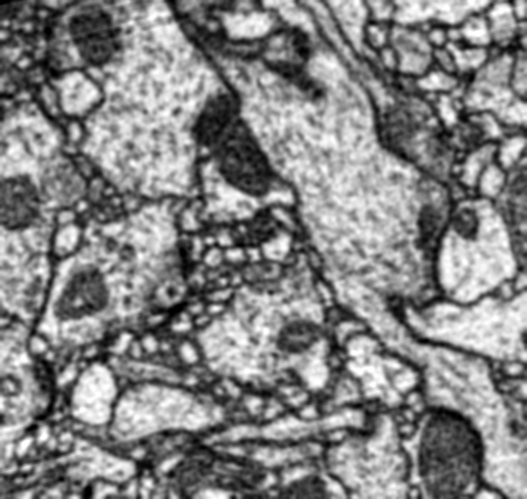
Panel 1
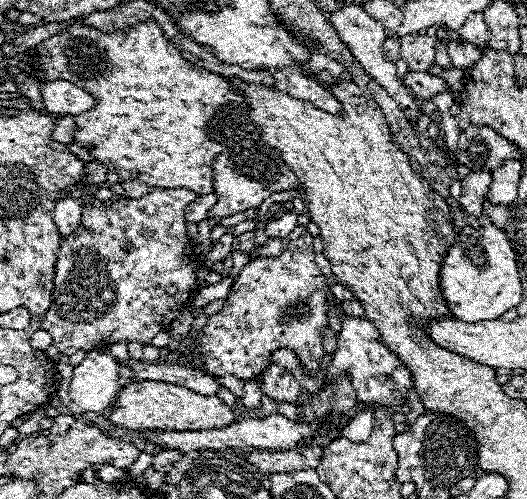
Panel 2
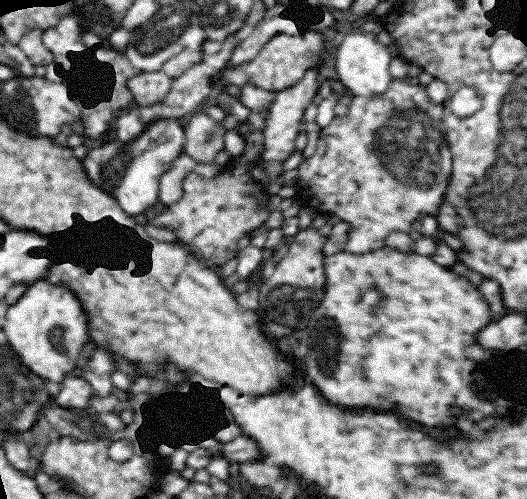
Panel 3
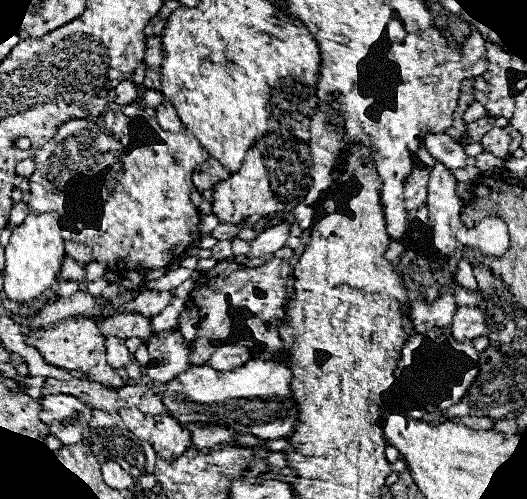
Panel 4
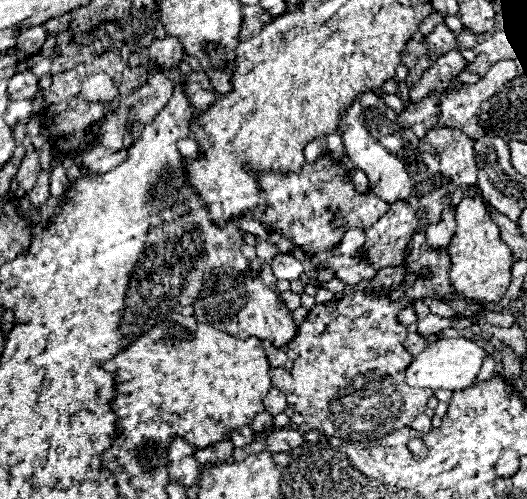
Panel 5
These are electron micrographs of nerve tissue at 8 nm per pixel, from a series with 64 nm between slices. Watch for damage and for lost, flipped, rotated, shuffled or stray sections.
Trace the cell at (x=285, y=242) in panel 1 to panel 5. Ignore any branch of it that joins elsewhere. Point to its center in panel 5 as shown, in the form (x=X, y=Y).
(x=285, y=266)

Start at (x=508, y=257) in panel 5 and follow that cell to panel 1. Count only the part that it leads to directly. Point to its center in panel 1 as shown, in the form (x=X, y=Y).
(x=145, y=409)

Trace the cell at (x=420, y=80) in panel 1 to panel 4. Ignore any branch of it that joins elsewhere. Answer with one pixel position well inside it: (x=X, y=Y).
(x=442, y=148)

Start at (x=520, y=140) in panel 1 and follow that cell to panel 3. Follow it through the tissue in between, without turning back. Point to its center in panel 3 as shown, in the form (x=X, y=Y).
(x=75, y=389)

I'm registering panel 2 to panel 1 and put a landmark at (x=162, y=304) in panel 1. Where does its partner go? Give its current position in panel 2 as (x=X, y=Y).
(x=160, y=304)

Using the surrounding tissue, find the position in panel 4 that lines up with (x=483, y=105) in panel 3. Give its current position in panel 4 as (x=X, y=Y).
(x=11, y=127)

